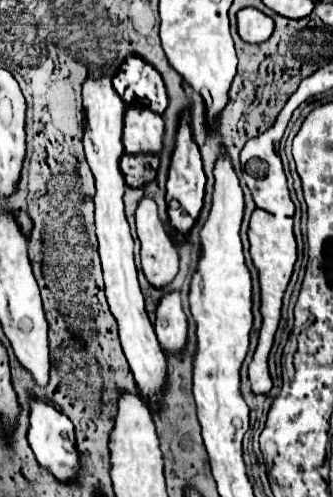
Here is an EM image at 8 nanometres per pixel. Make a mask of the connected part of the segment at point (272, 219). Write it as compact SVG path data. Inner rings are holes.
M255 209L251 215L249 223L249 253L253 259L255 269L259 271L259 283L261 283L261 313L263 313L263 327L259 333L259 345L253 355L253 361L249 363L249 381L253 393L269 393L271 389L271 377L269 377L269 367L267 367L267 357L273 345L273 337L281 319L281 301L283 293L287 289L287 283L293 273L293 265L297 259L297 245L295 245L295 235L293 235L293 219L283 217L277 219L275 215L267 211Z

